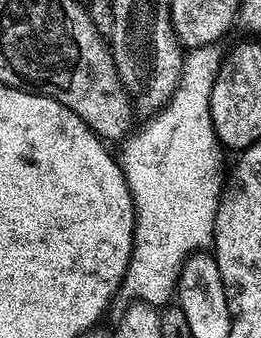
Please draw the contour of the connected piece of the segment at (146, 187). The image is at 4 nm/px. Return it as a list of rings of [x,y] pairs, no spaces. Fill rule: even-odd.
[[[213,45],[187,49],[178,83],[165,106],[155,113],[158,115],[139,134],[131,133],[121,143],[122,175],[126,177],[134,201],[134,243],[126,275],[110,304],[108,314],[112,316],[111,319],[121,318],[122,313],[135,302],[147,302],[155,308],[165,307],[175,297],[178,277],[187,258],[195,252],[206,252],[213,247],[214,218],[218,215],[218,203],[224,194],[218,170],[210,166],[210,158],[206,155],[210,150],[210,138],[212,142],[212,134],[208,129],[210,89],[218,75],[218,65],[222,62],[222,54],[214,54],[214,51]]]

